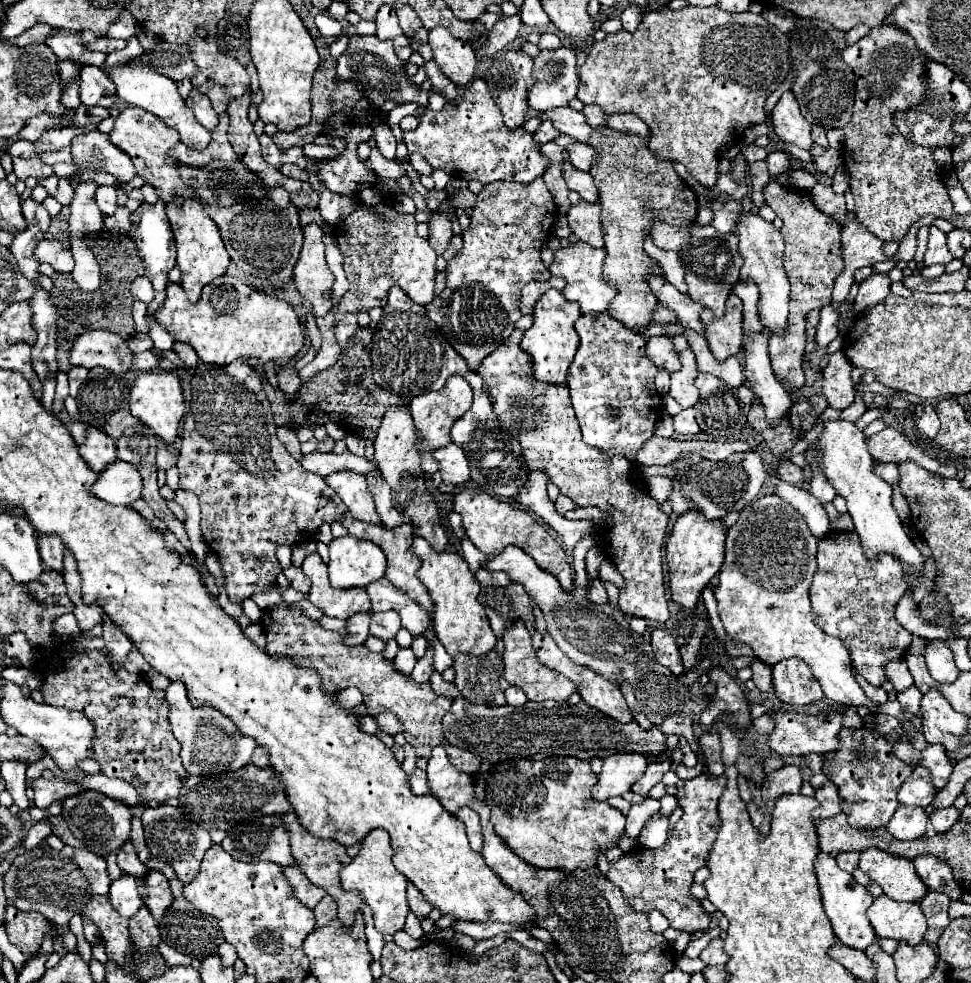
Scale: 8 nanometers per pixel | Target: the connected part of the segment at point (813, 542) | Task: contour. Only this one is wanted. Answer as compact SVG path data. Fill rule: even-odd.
M774 494L760 496L756 502L750 502L740 512L736 524L726 534L724 564L720 568L718 584L714 588L720 620L726 632L736 642L748 644L754 650L754 656L760 658L764 664L774 666L784 658L796 656L810 666L814 678L820 682L824 696L828 700L838 704L866 706L868 712L878 712L878 704L872 702L856 682L850 654L842 644L842 640L822 632L812 618L808 590L810 590L810 580L816 572L816 548L818 548L818 538L810 532L804 516L798 510L794 510L788 502L784 502Z

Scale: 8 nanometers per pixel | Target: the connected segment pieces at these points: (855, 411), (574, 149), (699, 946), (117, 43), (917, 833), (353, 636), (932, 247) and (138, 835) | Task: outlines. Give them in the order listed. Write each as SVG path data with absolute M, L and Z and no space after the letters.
M858 392L854 404L842 412L842 418L844 420L850 420L850 422L856 422L864 412L866 412L866 406L862 404L862 392Z
M560 134L558 138L556 138L556 142L558 142L558 146L562 146L564 150L568 150L568 154L570 154L570 164L572 166L576 166L578 170L590 170L590 162L592 162L592 158L594 158L594 150L588 146L588 144L582 144L582 142L574 142L572 138L568 138L568 136L564 136L564 134Z
M714 928L714 930L704 932L700 938L694 938L694 940L688 944L688 948L684 950L684 956L688 956L688 958L698 958L700 952L708 946L708 942L710 942L714 936L718 936L718 934L720 934L720 928Z
M96 38L94 42L88 42L86 48L88 50L94 50L94 52L104 52L104 54L110 54L114 50L122 50L126 46L126 40L114 40L114 38Z
M900 806L892 820L888 822L886 830L898 840L914 840L920 838L926 830L926 810L920 806Z
M354 614L352 618L346 620L346 642L348 646L358 646L364 644L364 640L370 636L368 634L368 626L370 626L370 614Z
M930 226L930 238L928 238L928 248L924 254L924 266L932 264L948 264L954 256L948 250L946 244L946 234L938 230L936 226Z
M132 818L132 832L130 832L130 842L134 844L138 856L142 862L148 862L150 858L150 852L146 848L146 842L144 842L144 830L142 830L142 822L140 818Z

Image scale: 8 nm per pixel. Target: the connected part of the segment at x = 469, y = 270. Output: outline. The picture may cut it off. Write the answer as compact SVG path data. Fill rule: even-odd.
M536 178L530 184L492 182L486 184L476 196L476 204L470 216L472 224L462 234L464 246L447 262L446 287L425 306L427 316L438 324L438 328L442 328L442 334L444 338L448 338L448 344L452 344L452 348L468 362L468 370L476 372L480 362L514 332L514 324L522 316L518 308L520 288L532 280L550 278L548 268L540 260L540 248L542 242L546 242L550 236L554 218L556 218L556 204L542 178Z

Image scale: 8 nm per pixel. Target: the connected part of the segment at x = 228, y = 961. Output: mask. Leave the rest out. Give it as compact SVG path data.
M224 942L224 944L220 944L220 948L218 948L218 954L220 954L220 958L222 958L222 964L224 966L232 966L234 962L236 962L236 948L232 946L232 944L228 944L228 942Z

